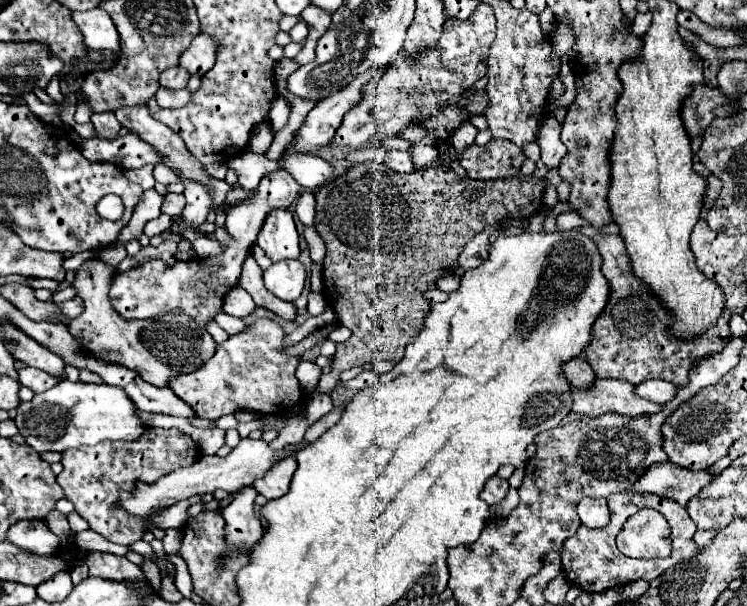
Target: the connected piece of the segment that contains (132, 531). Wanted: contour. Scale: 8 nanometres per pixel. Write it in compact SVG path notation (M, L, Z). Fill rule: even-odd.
M147 429L137 441L129 443L97 443L93 447L77 447L63 451L63 471L57 483L63 487L65 497L75 505L75 511L89 523L89 527L105 539L119 545L133 545L143 537L149 517L129 515L117 507L121 491L135 491L137 483L155 483L175 469L189 467L199 459L197 443L179 429Z

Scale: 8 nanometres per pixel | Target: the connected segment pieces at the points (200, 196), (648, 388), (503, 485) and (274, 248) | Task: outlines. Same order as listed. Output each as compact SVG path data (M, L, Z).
M179 178L185 187L185 199L187 205L183 209L183 219L187 221L187 225L201 225L207 219L207 213L213 207L213 191L209 191L209 187L205 187L203 183L191 181L191 179Z
M645 381L645 383L639 383L635 385L635 395L643 397L643 399L649 399L653 403L667 403L669 399L673 399L675 395L675 389L671 383L665 383L665 381Z
M491 477L487 483L485 483L485 487L483 487L483 491L481 491L481 499L487 503L487 505L497 505L497 503L501 503L503 499L505 499L505 495L507 495L507 491L509 491L509 483L505 481L505 479L501 479L501 477Z
M277 209L271 211L261 227L261 235L257 235L257 245L273 259L273 261L281 261L281 259L297 259L299 257L299 235L293 223L293 215L289 209Z

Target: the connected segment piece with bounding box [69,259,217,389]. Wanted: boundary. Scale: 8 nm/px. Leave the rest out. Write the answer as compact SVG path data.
M89 259L77 271L73 285L77 289L77 295L87 295L87 303L85 311L69 321L69 333L73 335L73 339L77 339L77 343L81 343L81 347L85 347L85 351L97 355L97 359L105 359L105 363L121 363L123 367L133 369L147 383L161 389L169 389L169 379L187 375L189 371L195 371L197 367L201 367L201 363L211 359L217 343L183 311L171 311L157 319L121 319L121 315L117 315L117 311L113 311L113 305L109 303L109 287L115 273L117 267L107 265L101 259Z

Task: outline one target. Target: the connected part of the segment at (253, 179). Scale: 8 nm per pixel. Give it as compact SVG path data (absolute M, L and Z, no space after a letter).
M243 151L241 155L235 155L233 159L229 159L227 165L237 171L237 177L239 177L239 183L243 189L253 189L253 187L257 187L257 183L261 181L263 175L267 175L279 167L279 161L269 161L265 155Z

